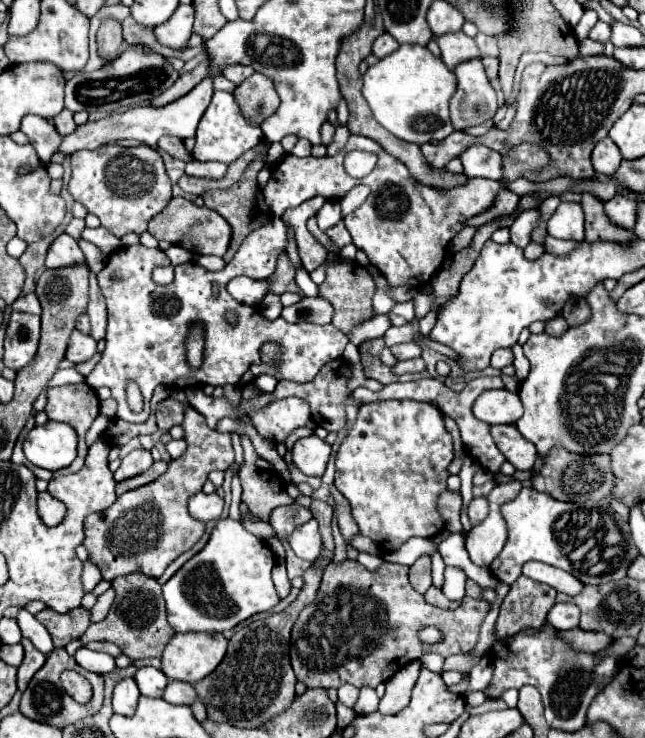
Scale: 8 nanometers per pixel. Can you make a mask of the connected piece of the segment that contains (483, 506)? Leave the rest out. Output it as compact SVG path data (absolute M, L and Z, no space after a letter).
M473 498L467 508L467 516L469 516L471 524L475 524L475 526L487 518L487 512L489 512L489 504L485 498Z

